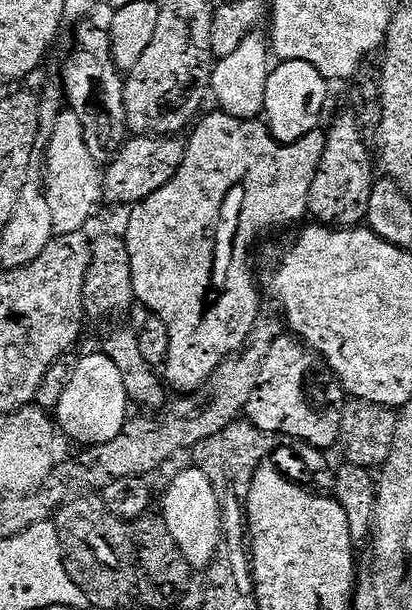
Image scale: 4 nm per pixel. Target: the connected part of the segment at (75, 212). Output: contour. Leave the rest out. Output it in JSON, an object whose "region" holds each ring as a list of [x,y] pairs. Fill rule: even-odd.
{"region":[[[71,110],[59,114],[55,132],[46,148],[44,184],[53,236],[82,231],[86,227],[84,224],[96,214],[97,207],[103,204],[105,183],[102,165],[97,164],[87,151],[87,142],[83,142],[83,128],[79,126],[79,116]]]}

